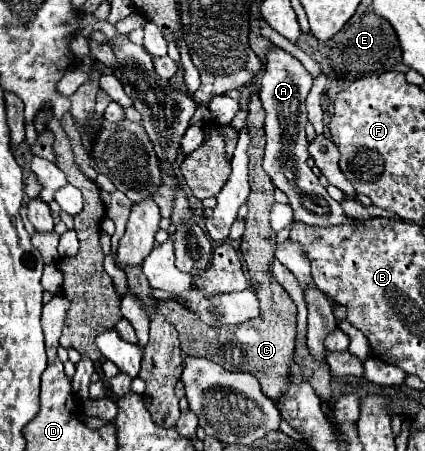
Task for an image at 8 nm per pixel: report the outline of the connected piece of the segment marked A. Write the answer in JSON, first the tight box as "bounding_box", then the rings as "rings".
{"bounding_box":[260,50,344,226],"rings":[[[272,50],[266,54],[260,100],[266,110],[266,154],[264,154],[264,170],[272,178],[274,186],[280,188],[288,198],[294,210],[294,218],[312,224],[312,226],[334,226],[344,220],[342,206],[332,200],[326,188],[318,182],[318,176],[310,170],[306,160],[308,140],[306,140],[306,96],[312,88],[312,78],[298,58],[288,54],[286,50]]]}

